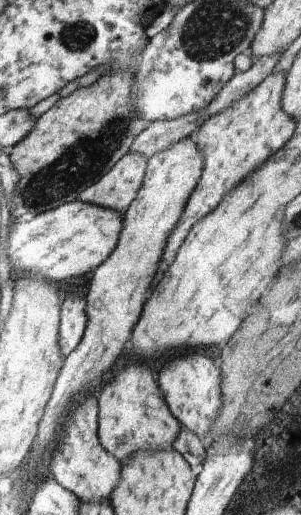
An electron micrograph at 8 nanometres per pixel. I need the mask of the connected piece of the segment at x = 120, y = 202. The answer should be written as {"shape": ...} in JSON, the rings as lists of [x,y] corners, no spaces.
{"shape":[[[128,151],[107,173],[83,190],[78,199],[124,214],[142,186],[147,160],[146,155]]]}

